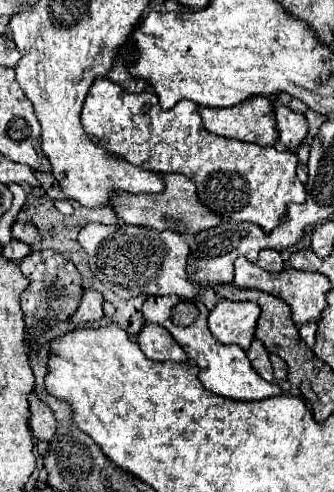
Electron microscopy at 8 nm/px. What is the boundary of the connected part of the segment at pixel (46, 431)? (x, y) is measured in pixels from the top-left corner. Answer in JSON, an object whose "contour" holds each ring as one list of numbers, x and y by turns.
{"contour":[[29,395,29,427,31,427,31,437,35,441,51,441,55,435,55,417,51,409,41,403,35,395]]}

